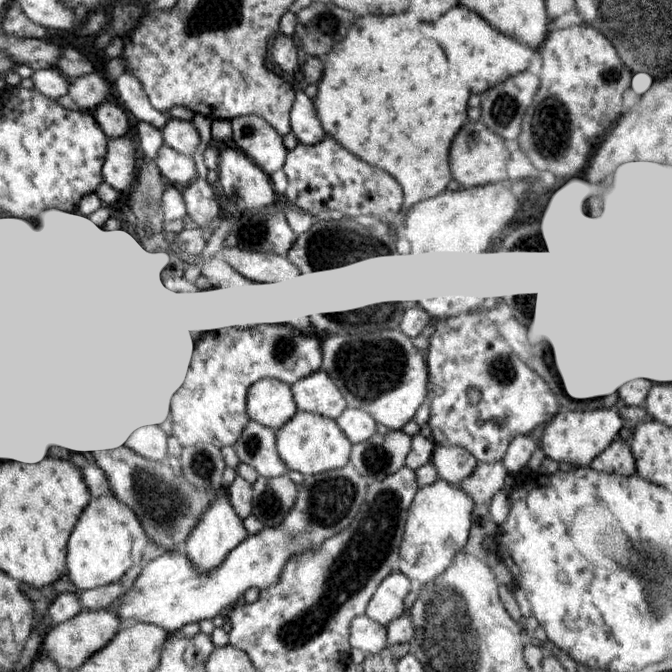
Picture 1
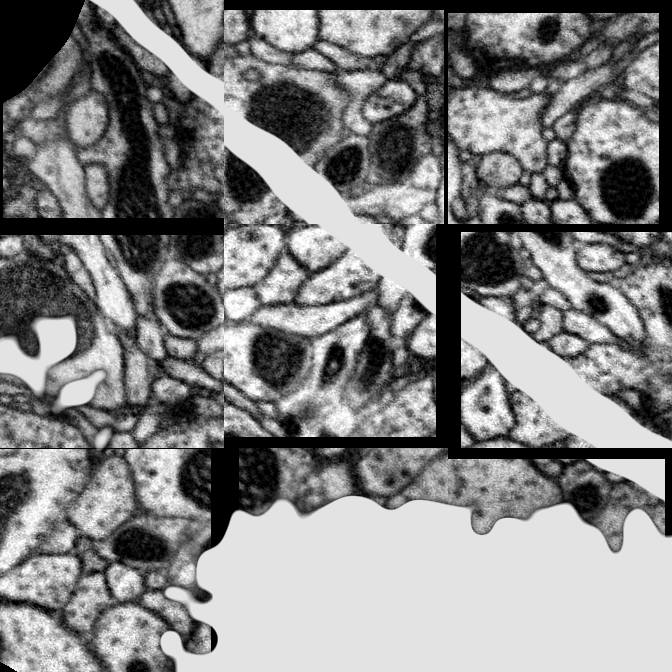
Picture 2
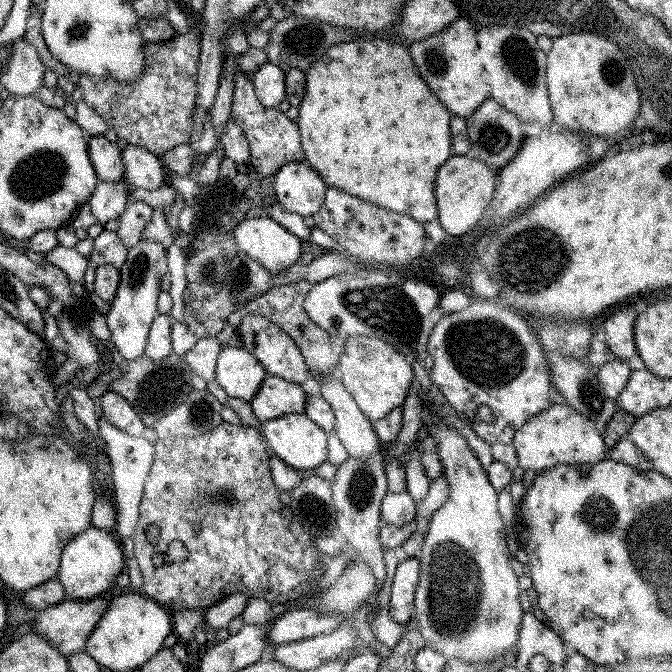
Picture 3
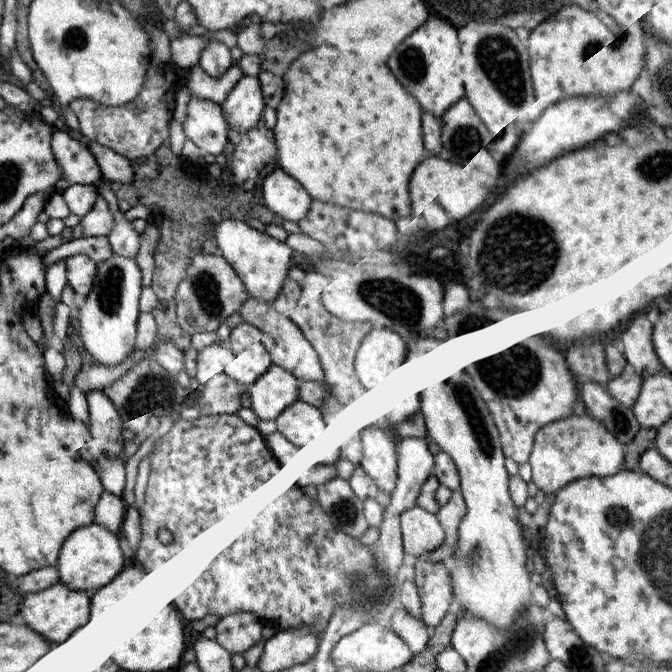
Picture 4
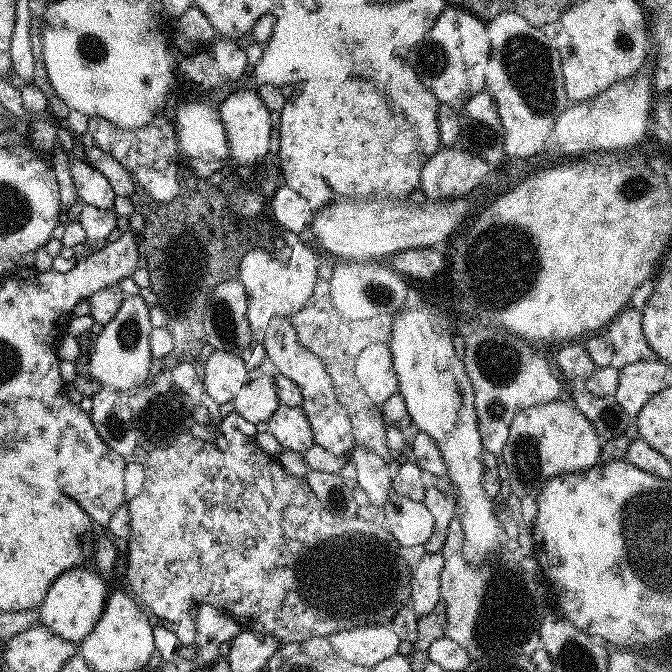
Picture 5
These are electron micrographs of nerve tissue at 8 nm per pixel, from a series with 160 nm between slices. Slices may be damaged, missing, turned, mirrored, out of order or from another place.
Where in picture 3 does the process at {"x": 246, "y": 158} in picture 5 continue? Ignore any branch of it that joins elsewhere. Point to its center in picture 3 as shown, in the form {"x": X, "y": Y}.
{"x": 270, "y": 86}

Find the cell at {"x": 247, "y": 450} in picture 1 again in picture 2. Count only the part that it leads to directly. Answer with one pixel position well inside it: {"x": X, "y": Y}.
{"x": 395, "y": 202}

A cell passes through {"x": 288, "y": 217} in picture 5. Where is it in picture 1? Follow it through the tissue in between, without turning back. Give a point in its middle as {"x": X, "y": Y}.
{"x": 305, "y": 128}

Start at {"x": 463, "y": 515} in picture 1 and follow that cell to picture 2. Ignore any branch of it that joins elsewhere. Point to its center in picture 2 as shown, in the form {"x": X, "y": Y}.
{"x": 55, "y": 166}

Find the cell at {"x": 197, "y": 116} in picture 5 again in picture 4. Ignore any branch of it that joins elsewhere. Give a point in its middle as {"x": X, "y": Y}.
{"x": 205, "y": 124}

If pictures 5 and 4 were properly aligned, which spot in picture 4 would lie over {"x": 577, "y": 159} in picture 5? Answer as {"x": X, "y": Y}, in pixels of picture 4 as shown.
{"x": 576, "y": 152}

